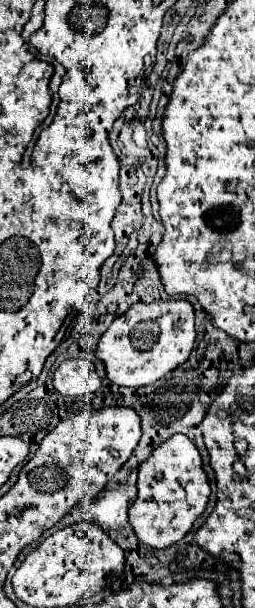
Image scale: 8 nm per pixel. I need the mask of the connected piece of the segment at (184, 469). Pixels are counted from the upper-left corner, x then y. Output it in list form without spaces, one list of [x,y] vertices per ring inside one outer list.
[[[174,434],[162,442],[140,466],[138,466],[138,498],[130,506],[130,522],[136,538],[156,550],[184,538],[194,520],[204,512],[208,504],[208,478],[202,470],[202,460],[196,446],[184,436]]]

